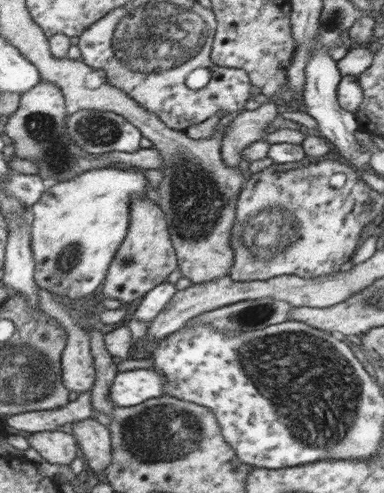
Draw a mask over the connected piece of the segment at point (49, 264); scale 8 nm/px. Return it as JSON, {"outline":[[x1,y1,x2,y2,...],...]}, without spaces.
{"outline":[[102,168,45,189,44,194,31,206,34,213,32,252,37,264,34,280,38,287,72,300,94,294,102,286,114,253,118,251,127,234,130,225,130,199,147,198,145,194,148,183,147,178,138,170]]}

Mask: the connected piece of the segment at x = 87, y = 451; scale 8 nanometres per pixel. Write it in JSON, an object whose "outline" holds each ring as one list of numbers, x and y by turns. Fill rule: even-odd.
{"outline":[[90,416,84,420,73,422,72,434,92,472,96,475,104,472,112,461,109,428,97,421,94,416]]}

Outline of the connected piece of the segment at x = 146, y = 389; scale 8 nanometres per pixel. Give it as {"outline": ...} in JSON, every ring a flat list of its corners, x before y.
{"outline":[[154,368,117,373,110,386,110,400,116,407,134,406,166,394,166,386]]}

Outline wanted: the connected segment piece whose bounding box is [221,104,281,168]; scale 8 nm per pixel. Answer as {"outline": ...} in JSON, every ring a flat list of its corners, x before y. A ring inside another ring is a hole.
{"outline":[[262,104,256,110,245,110,231,118,222,140,223,161,227,165,237,166,243,159,242,149,257,141,265,141,266,128,277,118,281,109,276,104]]}

